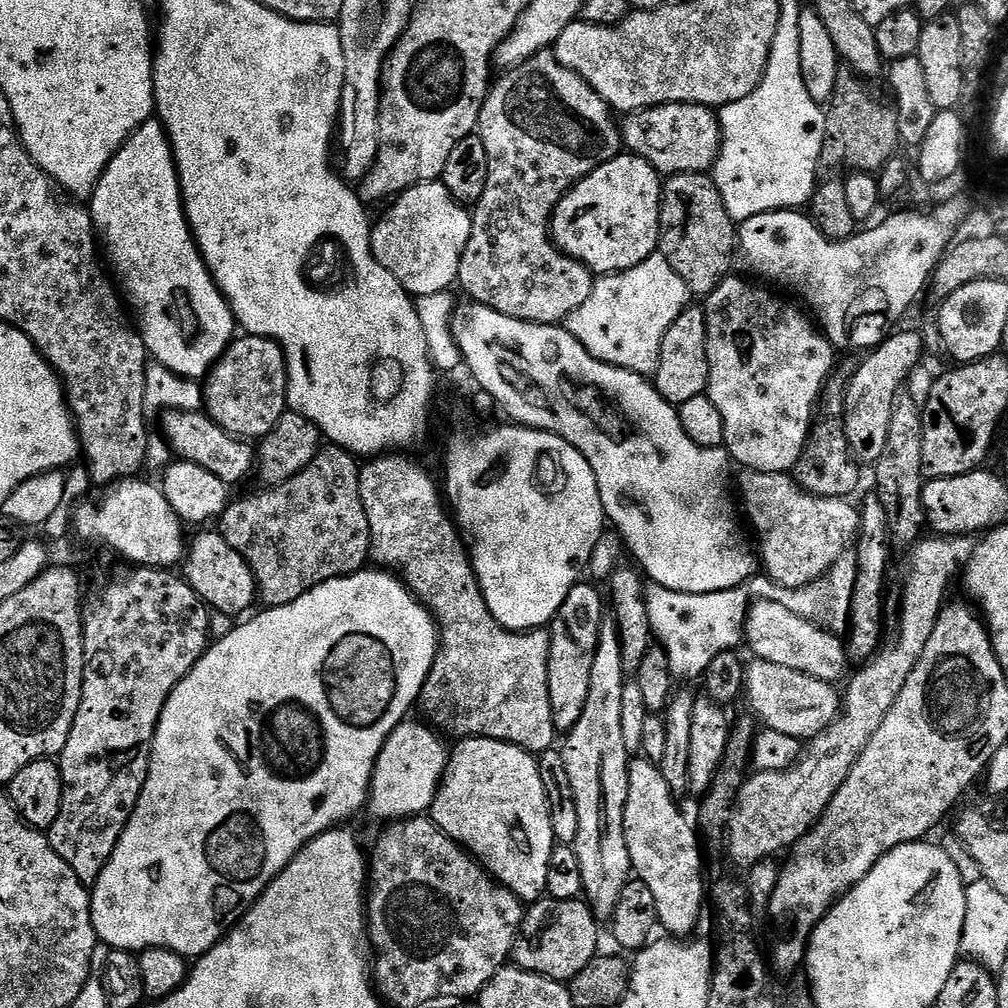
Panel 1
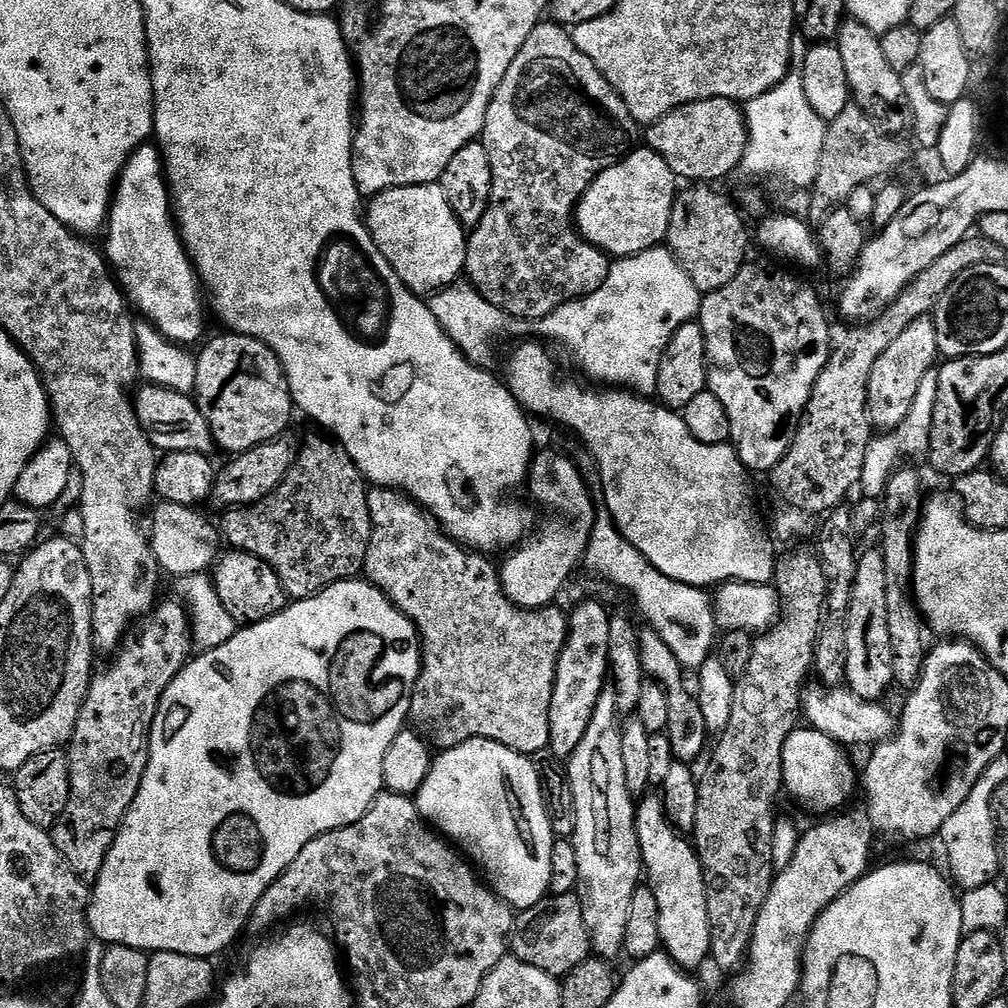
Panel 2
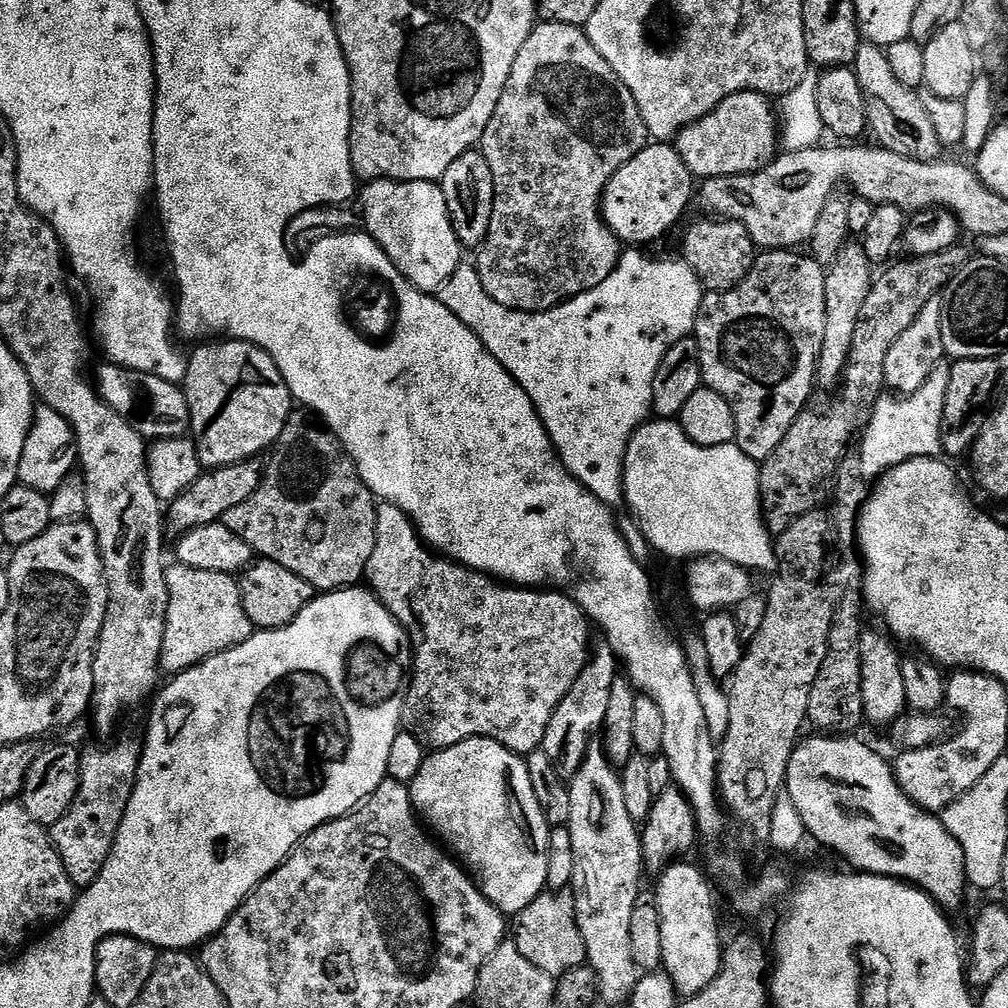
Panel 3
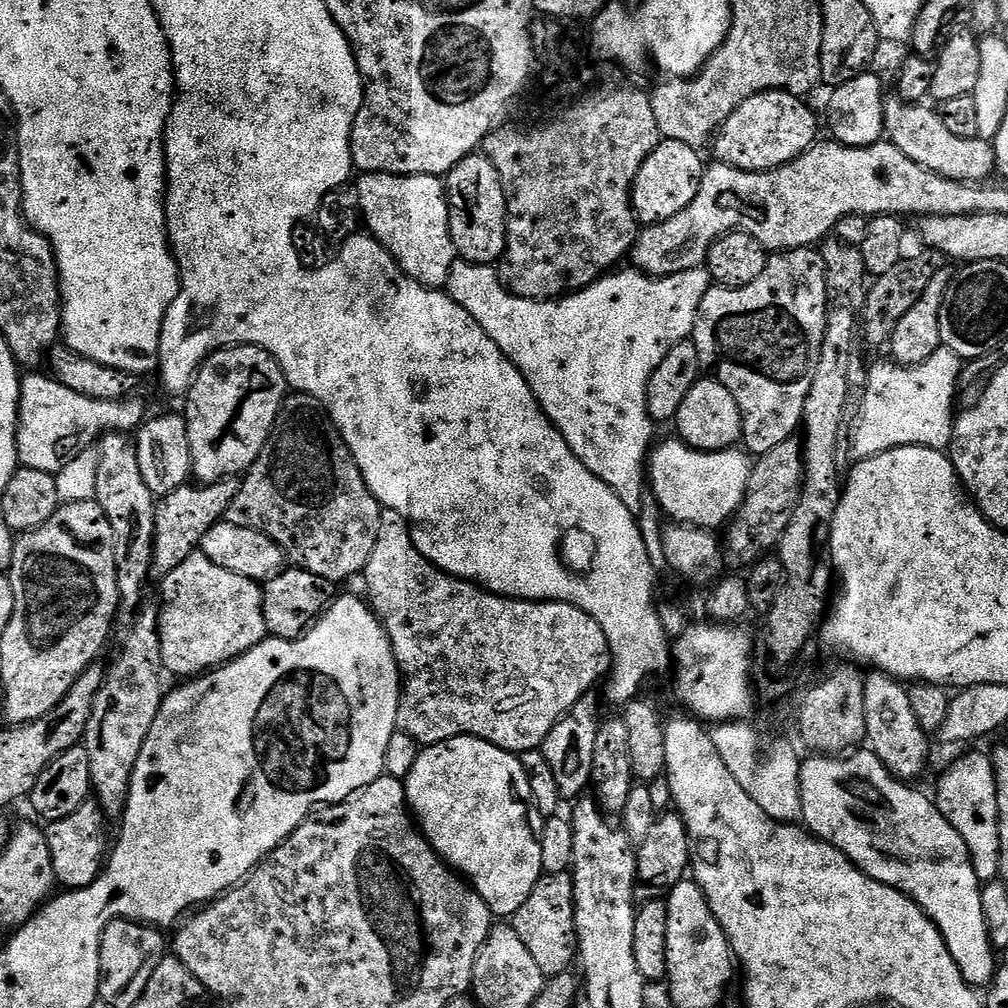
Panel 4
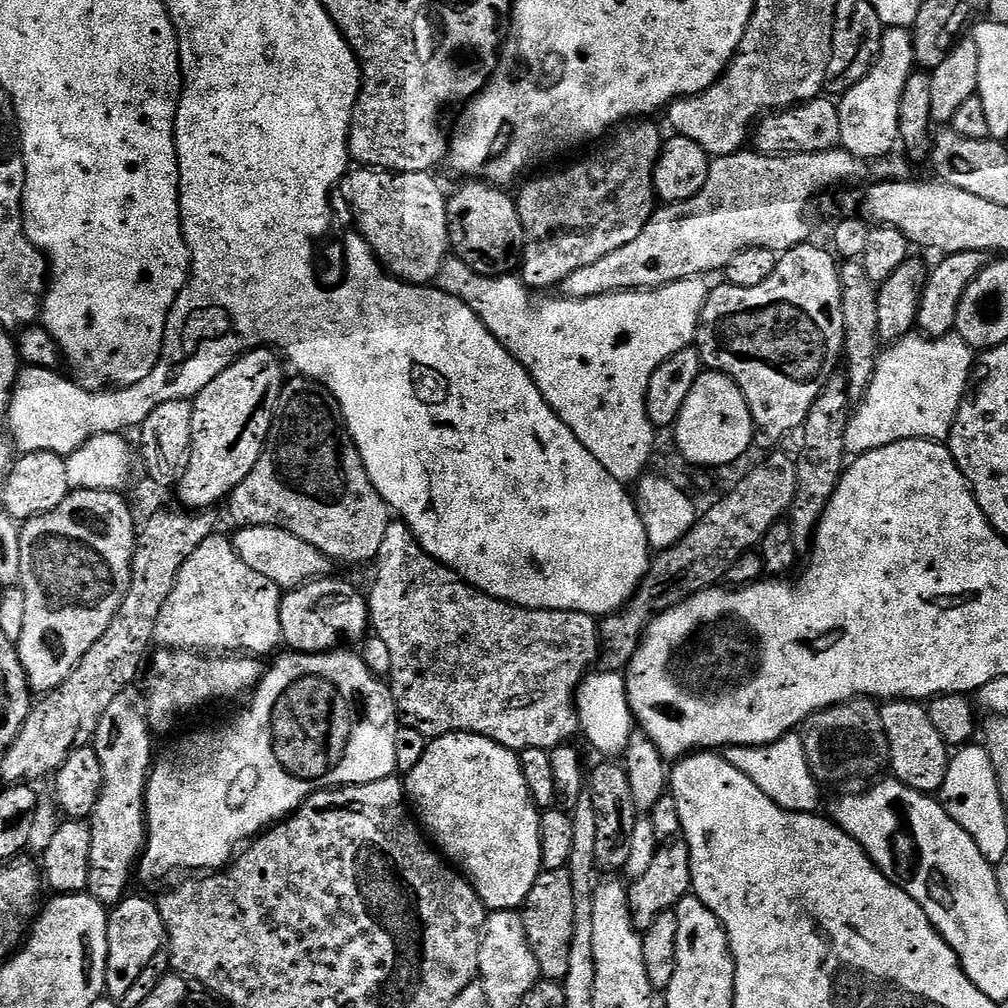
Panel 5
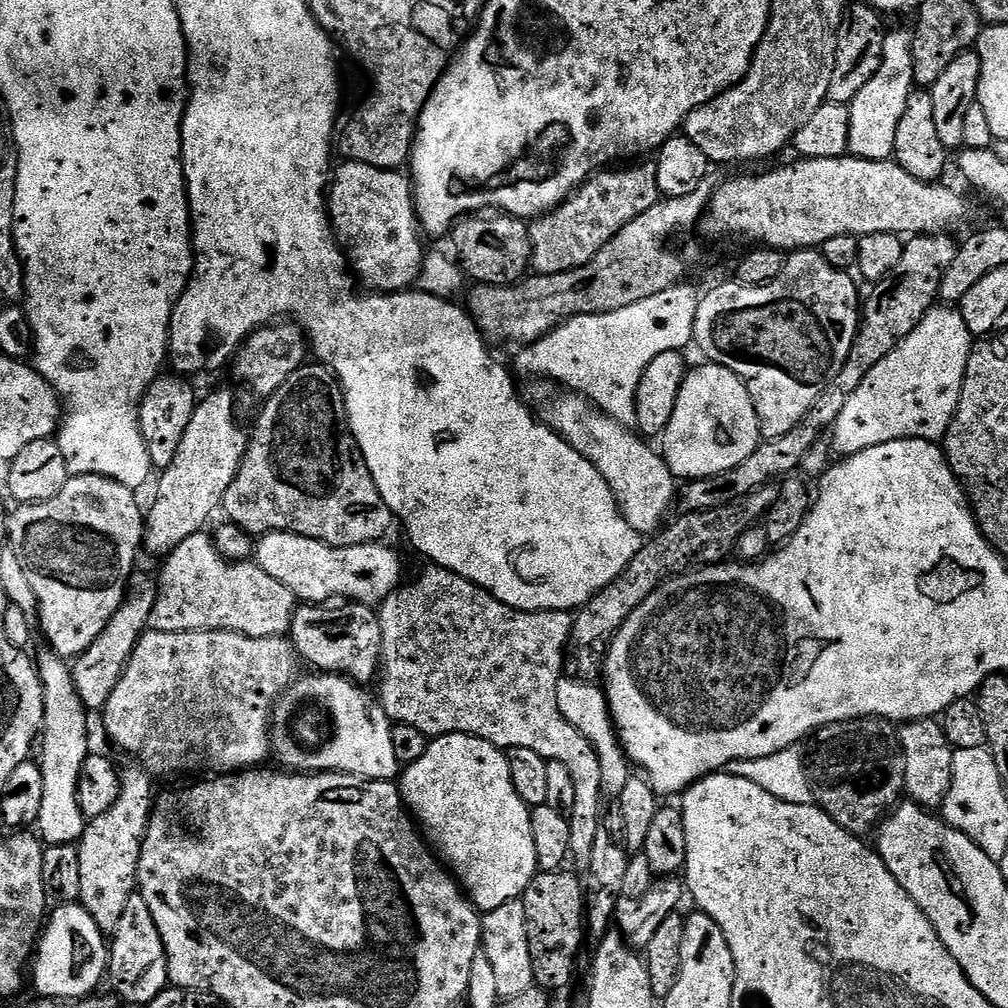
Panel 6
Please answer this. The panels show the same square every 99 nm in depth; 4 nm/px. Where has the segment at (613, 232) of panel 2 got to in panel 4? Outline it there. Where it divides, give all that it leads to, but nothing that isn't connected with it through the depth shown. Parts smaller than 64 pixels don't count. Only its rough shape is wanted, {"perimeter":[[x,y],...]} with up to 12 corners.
{"perimeter":[[661,139],[632,187],[641,225],[686,210],[706,160]]}

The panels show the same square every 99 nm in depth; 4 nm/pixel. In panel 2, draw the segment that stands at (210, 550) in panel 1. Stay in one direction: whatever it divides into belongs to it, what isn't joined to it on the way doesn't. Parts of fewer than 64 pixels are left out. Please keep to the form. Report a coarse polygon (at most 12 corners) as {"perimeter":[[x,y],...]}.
{"perimeter":[[225,551],[211,569],[238,626],[290,603],[276,571],[249,552]]}

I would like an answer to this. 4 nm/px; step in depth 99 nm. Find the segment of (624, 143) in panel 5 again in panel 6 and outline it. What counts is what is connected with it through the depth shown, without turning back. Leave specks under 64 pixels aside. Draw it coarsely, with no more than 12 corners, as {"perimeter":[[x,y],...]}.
{"perimeter":[[655,163],[593,172],[531,221],[531,267],[586,266],[661,198]]}

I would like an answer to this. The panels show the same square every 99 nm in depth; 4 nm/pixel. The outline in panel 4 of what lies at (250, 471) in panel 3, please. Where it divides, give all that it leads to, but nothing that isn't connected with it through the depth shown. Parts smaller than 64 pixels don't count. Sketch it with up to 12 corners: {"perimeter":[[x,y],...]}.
{"perimeter":[[240,480],[189,482],[157,501],[163,580],[228,515]]}

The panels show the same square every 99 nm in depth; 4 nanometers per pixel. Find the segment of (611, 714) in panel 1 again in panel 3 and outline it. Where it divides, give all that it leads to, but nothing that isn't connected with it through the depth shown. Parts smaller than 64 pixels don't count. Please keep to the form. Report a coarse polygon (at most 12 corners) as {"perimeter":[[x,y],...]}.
{"perimeter":[[617,765],[570,781],[570,890],[599,999],[638,979],[630,913],[646,873]]}

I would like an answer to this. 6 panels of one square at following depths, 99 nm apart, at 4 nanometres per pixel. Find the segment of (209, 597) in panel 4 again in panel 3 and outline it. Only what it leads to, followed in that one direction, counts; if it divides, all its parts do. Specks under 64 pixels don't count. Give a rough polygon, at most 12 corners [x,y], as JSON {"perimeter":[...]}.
{"perimeter":[[179,562],[160,655],[179,674],[256,629],[231,573]]}

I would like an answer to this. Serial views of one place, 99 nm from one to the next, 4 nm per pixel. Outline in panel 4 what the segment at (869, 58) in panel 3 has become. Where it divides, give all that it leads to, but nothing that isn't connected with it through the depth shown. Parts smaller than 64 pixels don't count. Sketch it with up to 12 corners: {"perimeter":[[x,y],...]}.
{"perimeter":[[884,101],[887,143],[963,184],[997,171],[989,141],[958,138],[939,111]]}

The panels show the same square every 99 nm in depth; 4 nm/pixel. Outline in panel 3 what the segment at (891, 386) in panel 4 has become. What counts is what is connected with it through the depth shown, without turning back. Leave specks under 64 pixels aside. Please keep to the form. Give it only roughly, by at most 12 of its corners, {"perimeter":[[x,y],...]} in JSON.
{"perimeter":[[947,367],[871,405],[860,473],[939,457]]}

